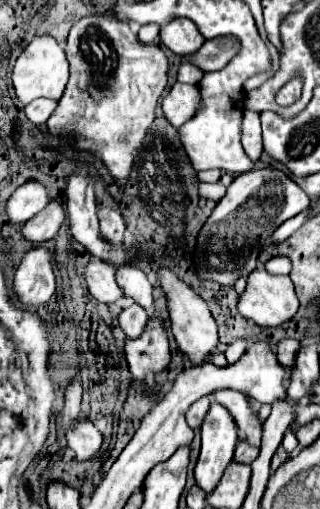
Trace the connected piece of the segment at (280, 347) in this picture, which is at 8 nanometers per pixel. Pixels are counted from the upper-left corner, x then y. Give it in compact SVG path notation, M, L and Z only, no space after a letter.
M285 338L277 344L277 356L279 356L279 362L285 366L285 368L293 368L295 366L295 356L299 352L301 344L299 340L293 340L293 338Z

